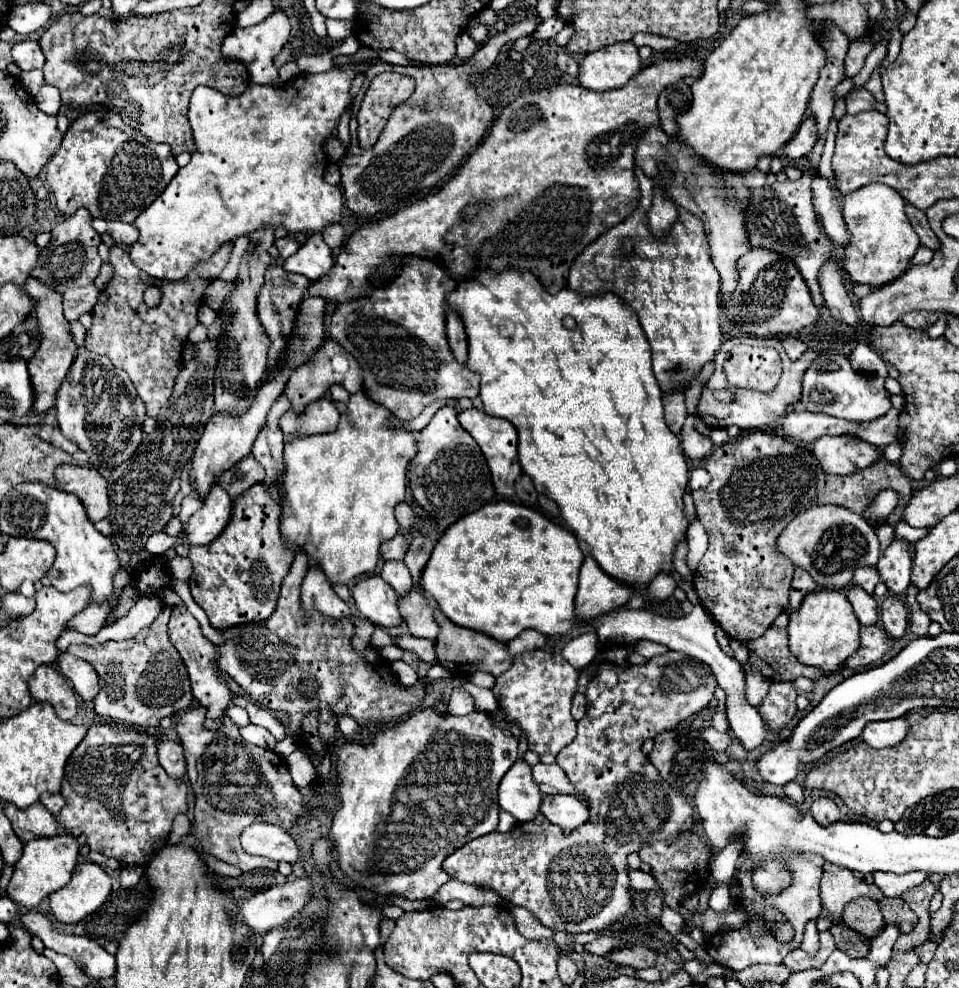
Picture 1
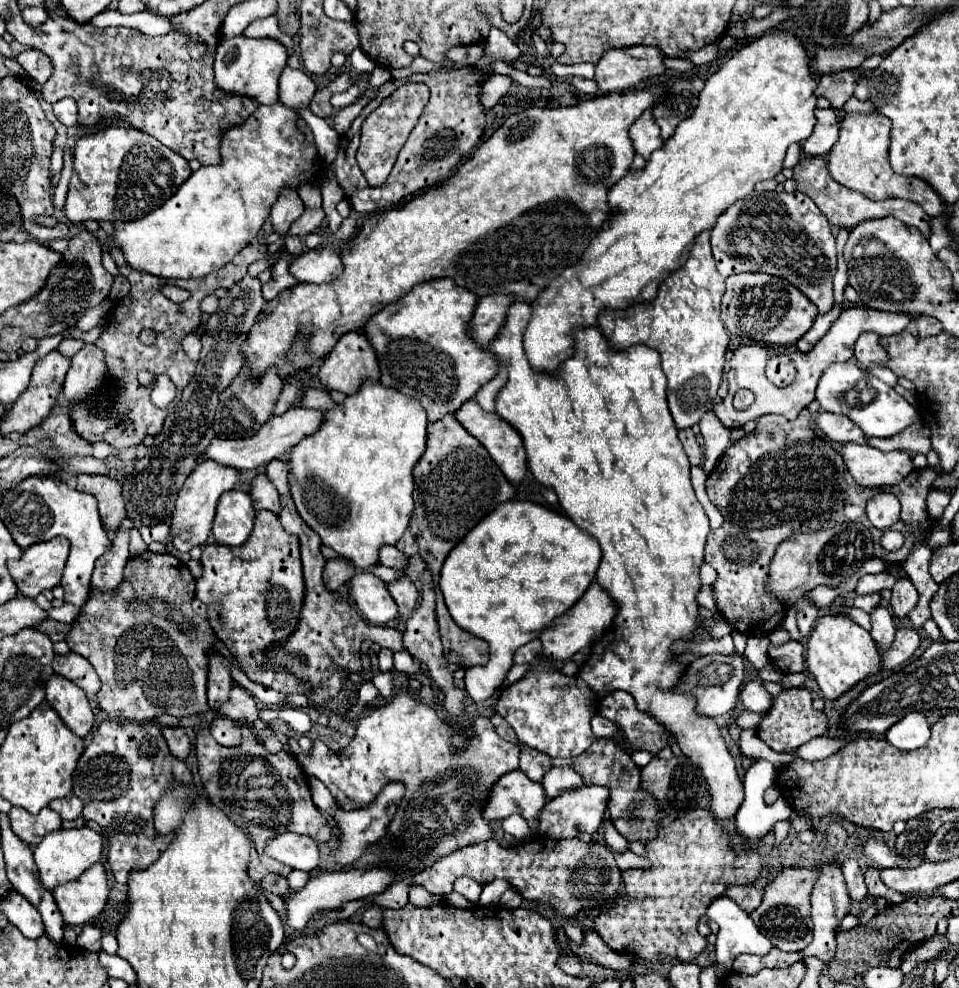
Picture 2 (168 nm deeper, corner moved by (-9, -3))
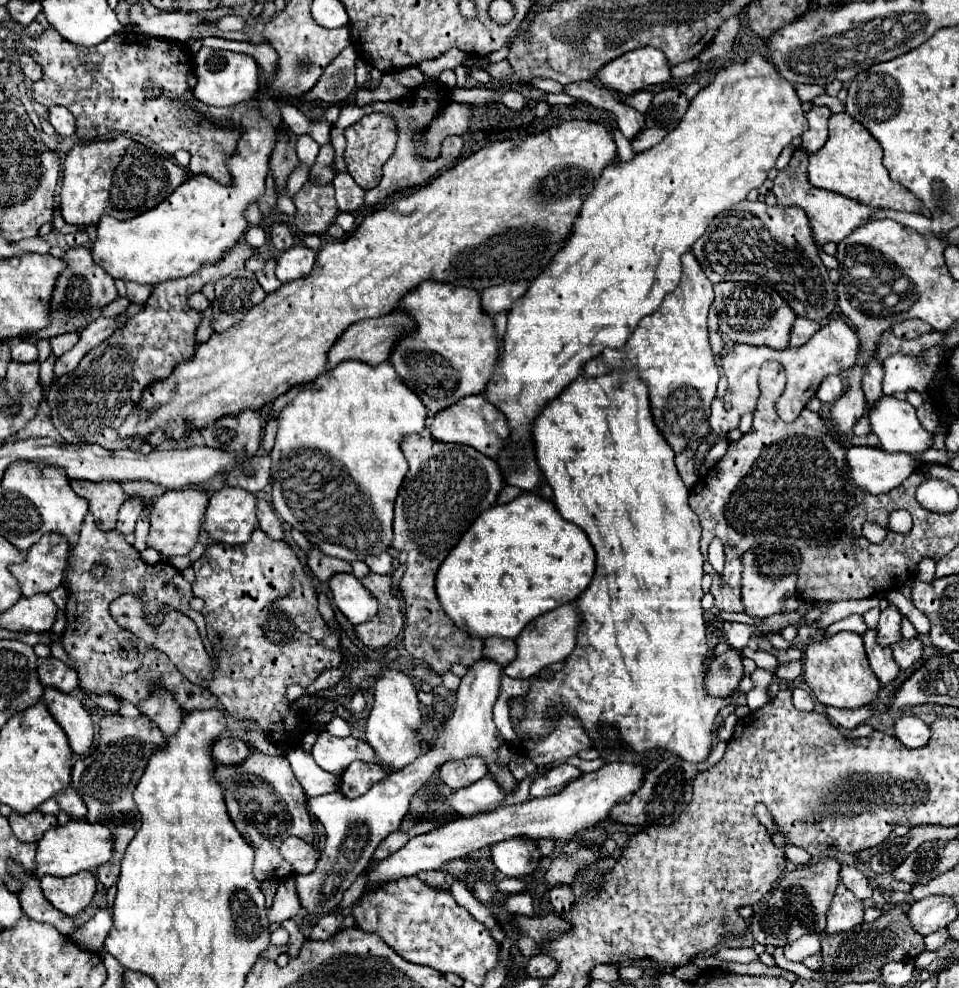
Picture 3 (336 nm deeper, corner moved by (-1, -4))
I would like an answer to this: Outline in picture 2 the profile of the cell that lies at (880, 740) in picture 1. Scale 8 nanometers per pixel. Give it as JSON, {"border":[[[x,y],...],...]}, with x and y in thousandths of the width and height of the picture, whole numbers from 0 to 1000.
{"border":[[[947,722],[941,730],[924,740],[924,748],[941,760],[964,756],[970,748],[970,734],[961,722]]]}

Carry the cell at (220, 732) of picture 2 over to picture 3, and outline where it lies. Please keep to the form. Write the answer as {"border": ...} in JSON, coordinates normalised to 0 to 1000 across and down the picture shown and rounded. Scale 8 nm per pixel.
{"border":[[[231,745],[221,753],[221,765],[225,771],[229,773],[250,773],[259,763],[259,755],[257,751],[248,749],[248,747],[240,747],[240,745]]]}

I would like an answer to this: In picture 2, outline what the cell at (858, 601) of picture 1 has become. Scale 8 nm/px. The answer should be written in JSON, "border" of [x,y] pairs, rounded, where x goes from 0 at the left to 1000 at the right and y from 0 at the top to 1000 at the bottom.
{"border":[[[913,614],[911,620],[907,622],[909,627],[909,647],[916,653],[916,659],[924,659],[930,649],[932,649],[932,641],[934,641],[934,633],[930,629],[930,620],[922,614]]]}

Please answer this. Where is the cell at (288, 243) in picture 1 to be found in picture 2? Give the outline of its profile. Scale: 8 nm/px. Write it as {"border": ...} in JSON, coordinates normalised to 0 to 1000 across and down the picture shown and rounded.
{"border":[[[300,238],[298,244],[296,244],[296,248],[298,248],[298,254],[300,254],[304,260],[311,260],[311,258],[317,254],[317,246],[315,246],[313,240]]]}

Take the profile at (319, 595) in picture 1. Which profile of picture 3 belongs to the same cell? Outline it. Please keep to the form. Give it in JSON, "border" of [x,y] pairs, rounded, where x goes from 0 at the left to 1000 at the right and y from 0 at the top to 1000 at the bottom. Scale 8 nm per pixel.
{"border":[[[327,555],[321,563],[321,573],[325,577],[325,581],[334,587],[334,589],[342,589],[344,583],[352,581],[352,579],[367,579],[365,569],[357,567],[357,565],[348,565],[348,563],[340,563],[336,561],[332,555]]]}

